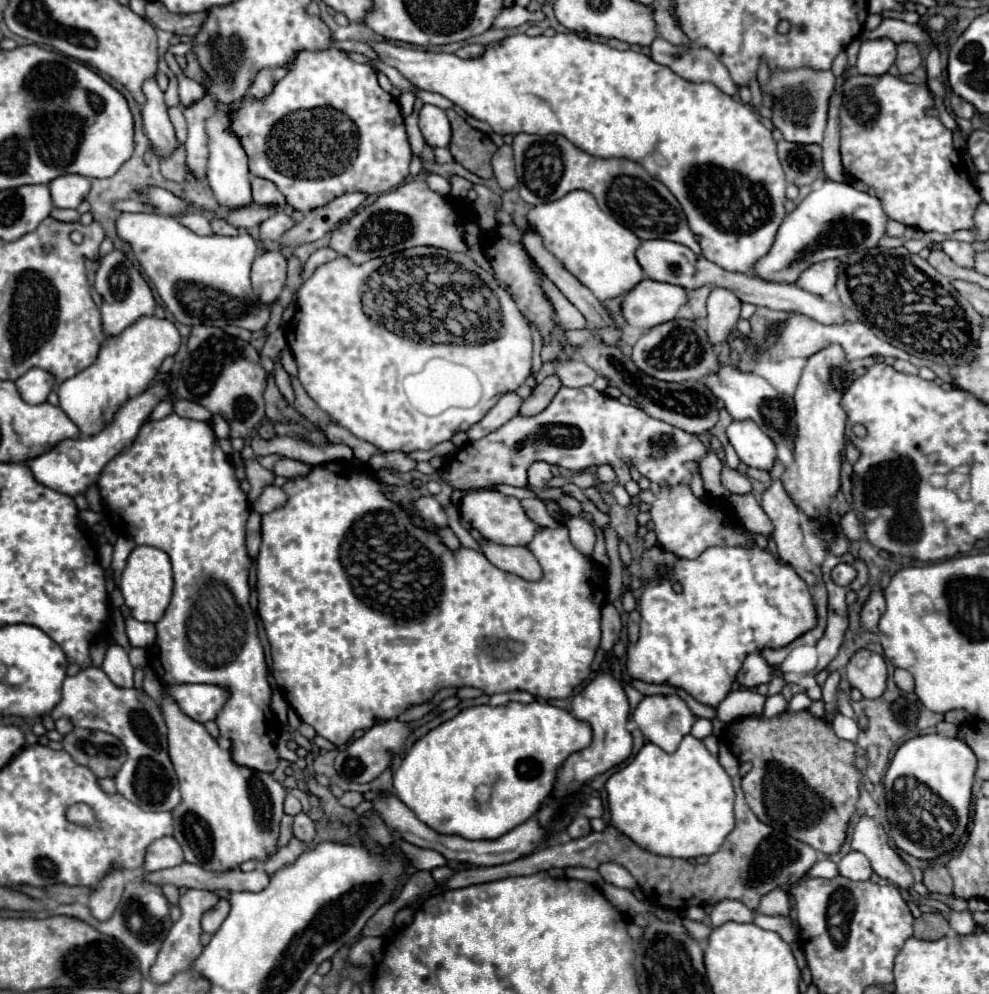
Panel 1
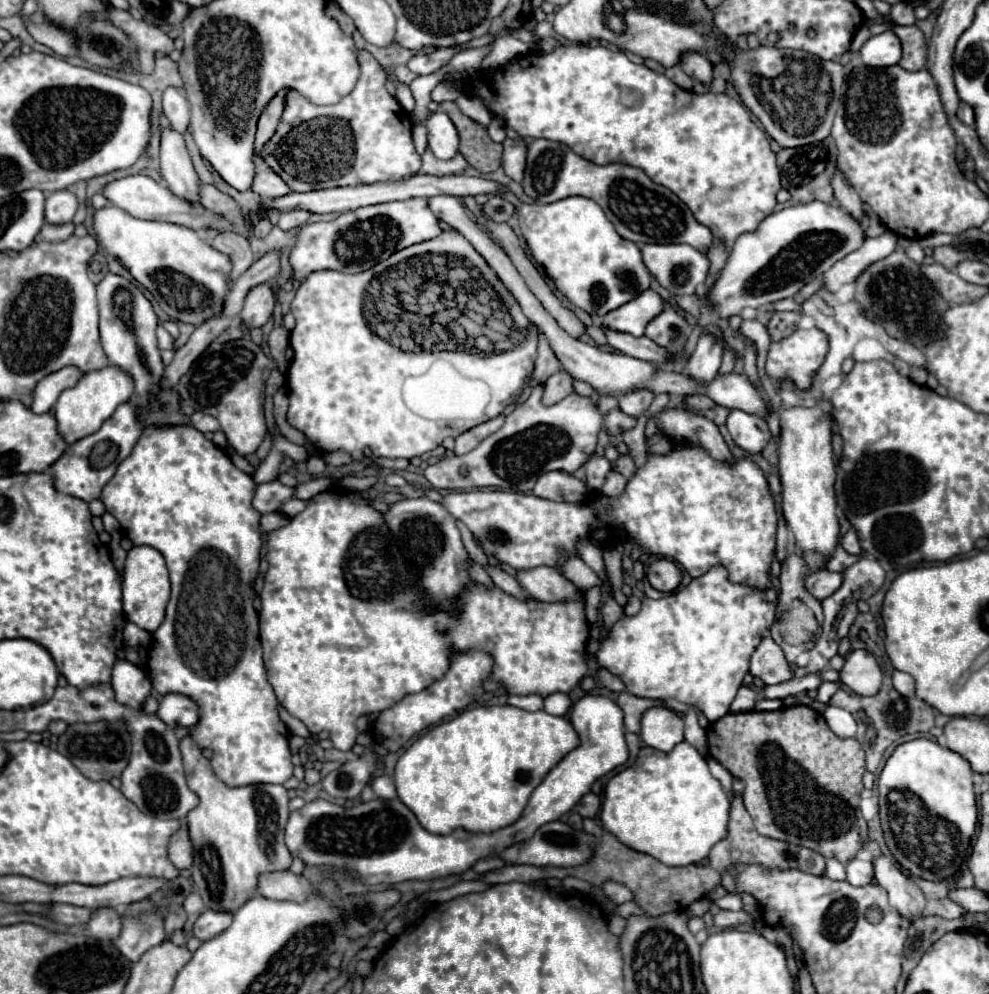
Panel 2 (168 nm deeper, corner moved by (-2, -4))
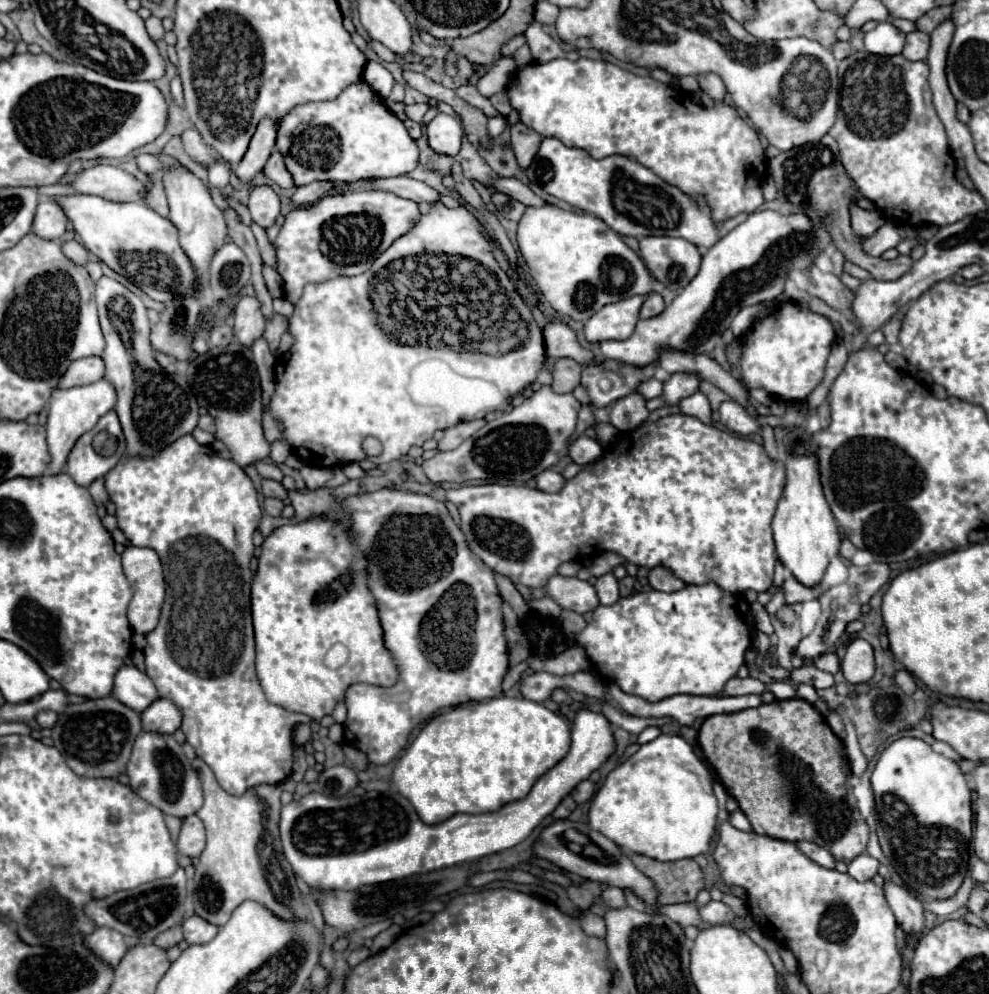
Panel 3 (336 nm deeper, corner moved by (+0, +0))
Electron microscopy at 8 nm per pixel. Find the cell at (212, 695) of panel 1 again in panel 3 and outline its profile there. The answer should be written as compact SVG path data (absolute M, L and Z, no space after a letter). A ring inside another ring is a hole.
M157 699L141 713L143 729L155 729L155 733L175 733L181 727L181 719L181 709L169 699Z

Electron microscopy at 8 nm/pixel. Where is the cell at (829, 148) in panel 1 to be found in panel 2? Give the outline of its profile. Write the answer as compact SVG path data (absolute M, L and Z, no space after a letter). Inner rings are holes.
M835 171L831 185L833 185L835 199L841 205L841 209L845 209L855 221L861 221L863 219L863 201L859 199L857 191L845 181L841 171Z

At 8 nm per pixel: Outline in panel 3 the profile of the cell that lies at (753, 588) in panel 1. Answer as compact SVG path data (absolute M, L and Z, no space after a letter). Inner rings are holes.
M711 581L705 585L685 585L681 591L673 593L641 591L621 597L611 607L599 605L593 611L593 621L577 633L575 643L585 649L603 679L615 681L619 689L643 697L645 701L661 701L677 693L721 695L727 681L737 677L739 667L745 663L745 651L753 641L753 625L753 615L745 599L725 593Z

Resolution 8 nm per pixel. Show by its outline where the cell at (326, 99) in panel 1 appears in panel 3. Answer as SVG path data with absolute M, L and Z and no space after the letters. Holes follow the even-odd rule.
M365 81L349 85L337 99L293 107L277 129L277 149L297 187L313 181L359 181L399 177L417 167L419 149L403 121Z

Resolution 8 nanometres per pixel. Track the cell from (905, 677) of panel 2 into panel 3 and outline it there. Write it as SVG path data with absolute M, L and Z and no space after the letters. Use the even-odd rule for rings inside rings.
M901 669L901 671L895 673L895 683L897 683L907 695L913 695L913 693L917 691L917 683L915 683L915 679L913 679L911 673L907 673L905 669Z

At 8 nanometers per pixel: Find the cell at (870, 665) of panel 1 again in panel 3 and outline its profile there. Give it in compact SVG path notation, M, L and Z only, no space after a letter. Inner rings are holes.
M863 639L851 641L851 645L847 647L847 655L841 663L841 671L843 671L845 679L853 685L867 683L875 671L873 647Z

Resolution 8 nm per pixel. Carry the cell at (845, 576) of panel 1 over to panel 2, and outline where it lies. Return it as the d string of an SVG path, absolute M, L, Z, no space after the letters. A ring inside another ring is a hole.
M827 569L809 573L809 577L805 577L805 585L809 585L809 593L813 593L817 601L823 601L825 597L833 595L841 587L841 583L843 583L841 573L833 573Z

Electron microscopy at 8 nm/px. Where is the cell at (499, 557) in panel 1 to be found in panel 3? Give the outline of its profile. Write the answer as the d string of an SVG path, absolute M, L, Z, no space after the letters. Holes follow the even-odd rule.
M553 575L545 583L545 595L549 595L553 601L559 603L561 609L575 611L579 615L593 611L599 605L597 593L593 585L587 581L581 581L577 577L563 577L563 575Z

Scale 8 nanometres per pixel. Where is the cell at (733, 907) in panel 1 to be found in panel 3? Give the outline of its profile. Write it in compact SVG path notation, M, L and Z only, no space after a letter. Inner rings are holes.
M709 901L705 907L699 909L703 921L707 925L719 925L719 923L731 923L735 919L735 913L731 911L729 905L723 901Z

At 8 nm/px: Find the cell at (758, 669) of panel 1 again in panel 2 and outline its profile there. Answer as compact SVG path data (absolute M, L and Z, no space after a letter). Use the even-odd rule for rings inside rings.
M765 637L755 649L751 657L751 675L761 677L765 685L783 683L793 677L793 669L785 659L783 649L771 637Z

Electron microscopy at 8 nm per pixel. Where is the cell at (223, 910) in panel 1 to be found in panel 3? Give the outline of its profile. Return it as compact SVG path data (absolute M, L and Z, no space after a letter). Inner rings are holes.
M193 915L183 923L183 933L185 933L185 941L189 945L197 945L197 943L207 943L215 937L215 933L219 931L217 925L209 923L207 919Z

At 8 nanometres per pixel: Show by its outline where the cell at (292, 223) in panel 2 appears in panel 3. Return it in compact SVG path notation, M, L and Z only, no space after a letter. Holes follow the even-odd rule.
M315 181L311 185L305 185L305 187L299 187L291 201L295 203L295 207L305 207L305 205L313 205L317 203L321 197L325 197L329 191L333 189L333 181Z

